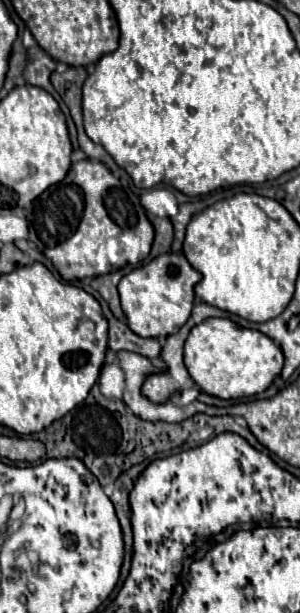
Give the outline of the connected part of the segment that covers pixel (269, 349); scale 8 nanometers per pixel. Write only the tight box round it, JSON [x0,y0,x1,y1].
[185,319,283,399]

